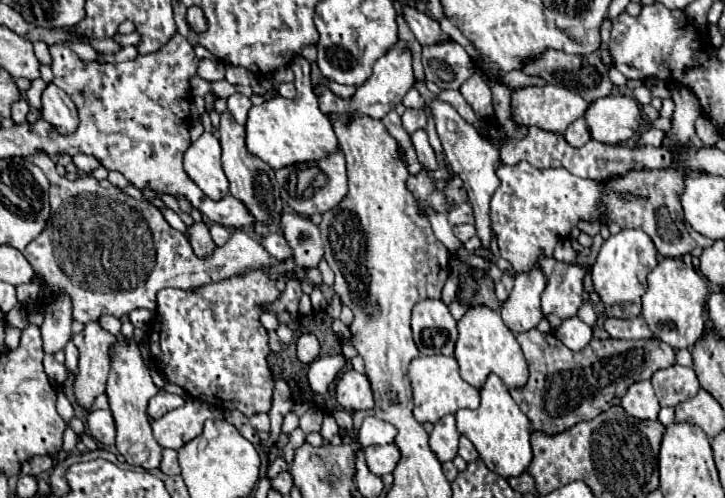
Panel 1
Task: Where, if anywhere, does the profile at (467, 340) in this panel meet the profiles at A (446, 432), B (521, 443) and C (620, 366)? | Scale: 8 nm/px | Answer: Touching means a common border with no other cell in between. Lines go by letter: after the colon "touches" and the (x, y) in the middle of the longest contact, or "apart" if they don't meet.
A: apart
B: touches (498, 378)
C: touches (525, 363)

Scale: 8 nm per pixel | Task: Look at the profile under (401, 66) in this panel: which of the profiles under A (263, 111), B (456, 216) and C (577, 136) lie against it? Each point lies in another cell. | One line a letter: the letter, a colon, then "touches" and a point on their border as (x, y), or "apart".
A: touches (318, 102)
B: apart
C: apart

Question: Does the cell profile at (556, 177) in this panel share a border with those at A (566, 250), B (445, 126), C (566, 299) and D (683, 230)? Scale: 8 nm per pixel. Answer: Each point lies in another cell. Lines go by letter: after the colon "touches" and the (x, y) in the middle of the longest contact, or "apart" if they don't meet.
A: touches (556, 244)
B: touches (492, 195)
C: touches (541, 258)
D: touches (603, 193)

